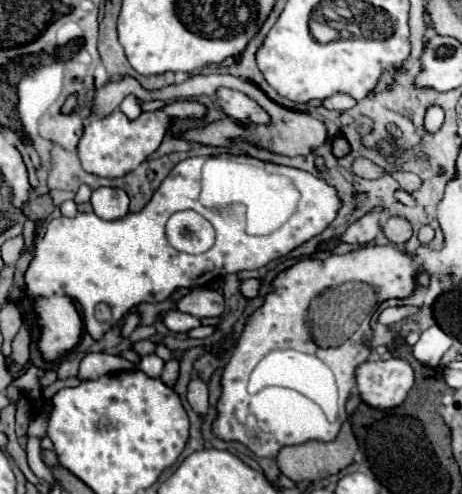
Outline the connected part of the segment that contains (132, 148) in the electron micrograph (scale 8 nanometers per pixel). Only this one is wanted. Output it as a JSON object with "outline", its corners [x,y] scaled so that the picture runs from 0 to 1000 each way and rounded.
{"outline":[[[383,204],[383,209],[361,213],[335,229],[305,229],[292,245],[279,245],[258,221],[245,225],[236,237],[197,245],[184,257],[184,265],[171,281],[171,294],[167,294],[167,310],[171,310],[180,342],[188,350],[201,350],[214,358],[266,358],[266,354],[284,350],[318,322],[318,314],[327,314],[344,298],[353,273],[366,265],[366,237],[370,233],[439,237],[444,217],[435,209]]]}

